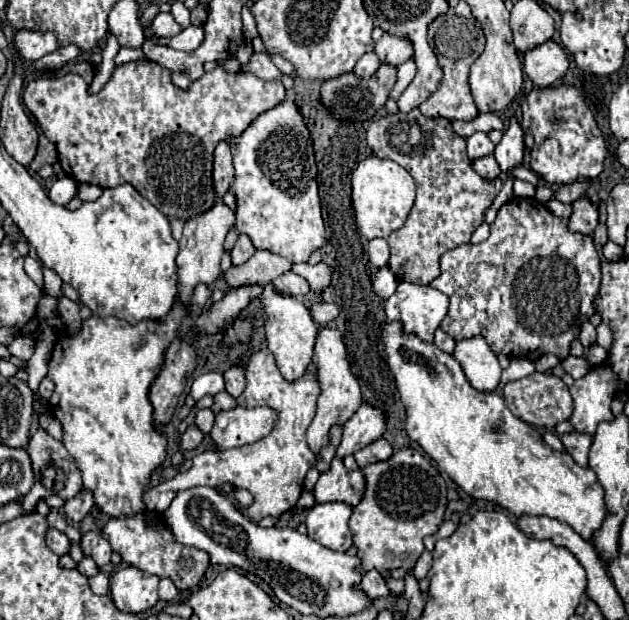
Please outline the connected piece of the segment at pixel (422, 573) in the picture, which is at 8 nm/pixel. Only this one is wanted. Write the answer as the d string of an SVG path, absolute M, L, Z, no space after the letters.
M425 550L425 552L421 554L421 558L417 560L415 568L413 568L413 576L415 576L417 580L421 580L421 578L425 578L425 576L427 576L429 568L431 568L431 552L429 552L429 550Z

